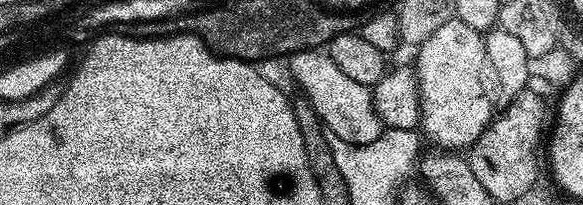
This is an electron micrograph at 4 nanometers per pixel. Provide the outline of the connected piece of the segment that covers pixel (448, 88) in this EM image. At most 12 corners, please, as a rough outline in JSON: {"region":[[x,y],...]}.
{"region":[[455,17],[417,51],[421,134],[469,149],[495,114],[483,32]]}

